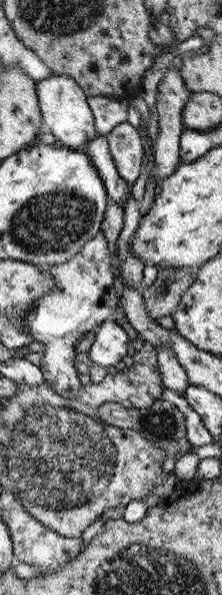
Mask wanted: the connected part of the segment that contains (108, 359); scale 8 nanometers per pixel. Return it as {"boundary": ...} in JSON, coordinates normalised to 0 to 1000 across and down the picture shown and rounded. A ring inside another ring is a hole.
{"boundary":[[[509,531],[432,551],[423,575],[396,592],[401,608],[477,618],[518,615],[577,597],[586,580],[581,561]]]}

